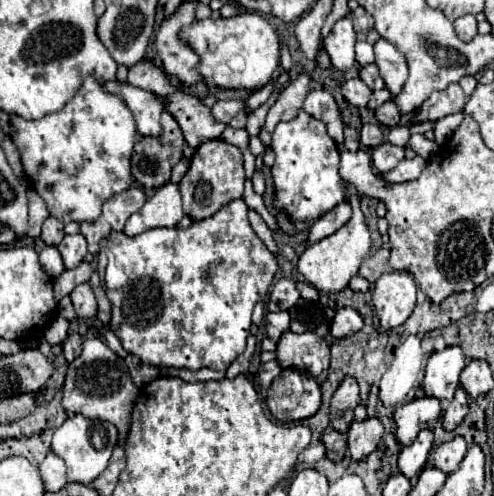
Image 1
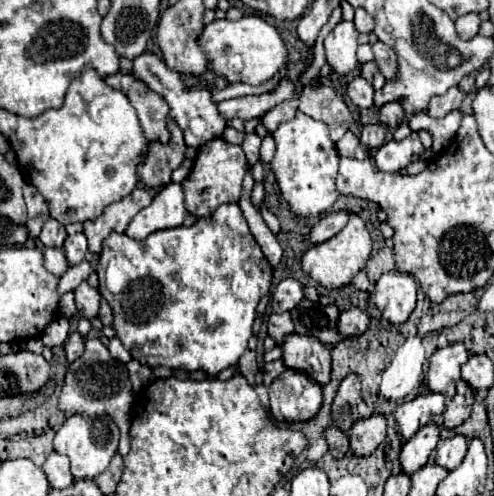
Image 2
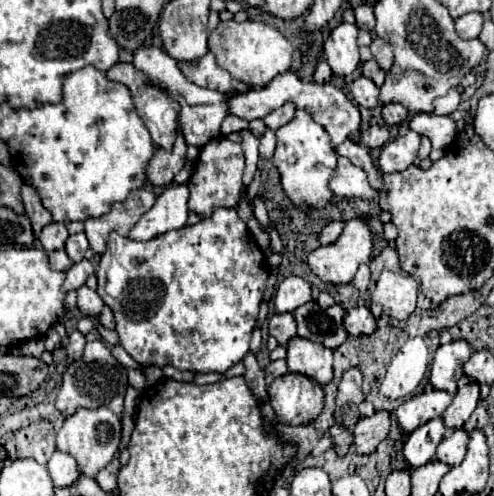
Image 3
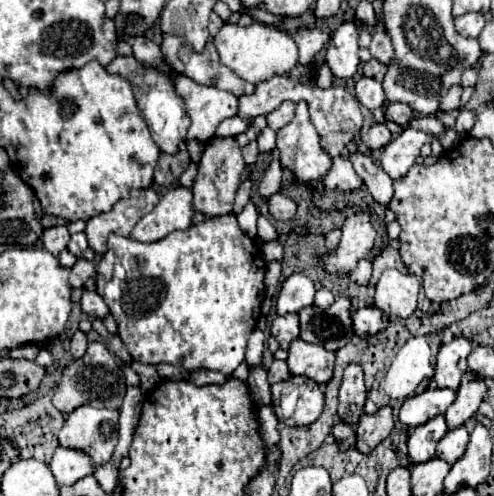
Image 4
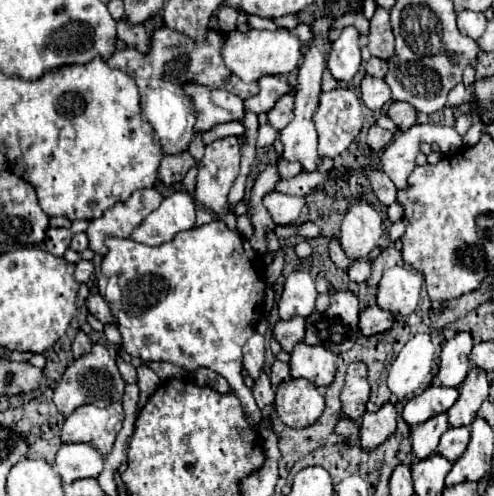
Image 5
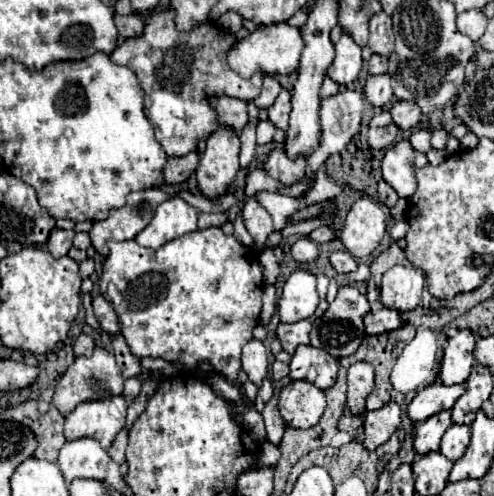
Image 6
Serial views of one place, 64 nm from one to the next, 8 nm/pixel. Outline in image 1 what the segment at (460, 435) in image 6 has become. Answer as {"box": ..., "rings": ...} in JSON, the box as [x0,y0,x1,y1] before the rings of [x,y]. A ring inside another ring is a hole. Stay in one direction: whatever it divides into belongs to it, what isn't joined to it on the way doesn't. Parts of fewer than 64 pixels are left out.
{"box":[434,436,466,474],"rings":[[[456,436],[450,442],[444,442],[442,446],[436,448],[434,466],[440,468],[444,474],[452,474],[460,466],[464,454],[466,454],[466,440],[462,436]]]}

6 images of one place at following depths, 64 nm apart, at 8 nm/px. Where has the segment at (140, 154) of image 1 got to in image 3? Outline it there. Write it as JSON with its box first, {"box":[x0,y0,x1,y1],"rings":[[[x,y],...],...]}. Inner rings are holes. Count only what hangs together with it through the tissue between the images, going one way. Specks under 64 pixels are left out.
{"box":[146,132,186,186],"rings":[[[178,132],[172,150],[156,146],[156,152],[146,168],[146,180],[152,186],[170,186],[174,176],[182,170],[184,162],[186,162],[186,142],[182,132]]]}

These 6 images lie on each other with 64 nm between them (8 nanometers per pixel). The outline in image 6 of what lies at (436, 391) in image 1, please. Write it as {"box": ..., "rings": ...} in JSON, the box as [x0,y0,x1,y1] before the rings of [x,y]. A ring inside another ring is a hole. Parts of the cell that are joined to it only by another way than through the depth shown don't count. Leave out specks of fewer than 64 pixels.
{"box":[440,330,476,384],"rings":[[[460,330],[456,336],[452,336],[444,348],[444,356],[440,362],[440,378],[442,384],[464,384],[470,368],[474,364],[472,350],[476,346],[476,338],[470,330]]]}

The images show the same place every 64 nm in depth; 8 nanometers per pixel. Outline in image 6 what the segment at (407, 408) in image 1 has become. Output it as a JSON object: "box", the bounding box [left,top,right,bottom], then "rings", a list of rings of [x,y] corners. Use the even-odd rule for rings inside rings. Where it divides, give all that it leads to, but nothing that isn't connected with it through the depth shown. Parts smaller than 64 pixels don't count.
{"box":[408,382,464,422],"rings":[[[440,382],[430,384],[424,390],[420,390],[414,396],[414,400],[408,404],[408,416],[414,422],[422,422],[442,410],[450,410],[462,394],[464,394],[462,384],[454,384],[454,386],[444,386]]]}

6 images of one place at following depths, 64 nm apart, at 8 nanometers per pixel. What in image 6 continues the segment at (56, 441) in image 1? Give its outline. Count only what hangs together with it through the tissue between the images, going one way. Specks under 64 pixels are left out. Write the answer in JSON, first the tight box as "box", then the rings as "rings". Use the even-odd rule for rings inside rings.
{"box":[64,396,126,450],"rings":[[[114,396],[104,402],[84,402],[84,404],[78,404],[74,408],[74,412],[70,412],[66,416],[64,436],[66,436],[66,440],[78,440],[78,438],[88,436],[88,438],[98,440],[100,446],[104,450],[108,450],[108,446],[112,444],[116,434],[124,428],[124,422],[126,422],[126,402],[122,396]]]}

